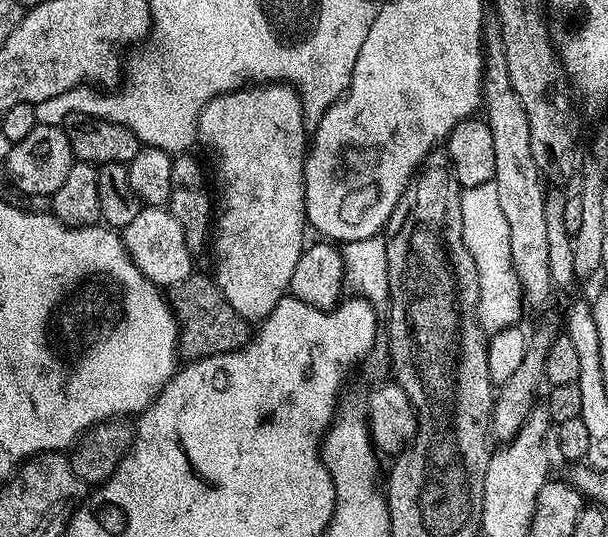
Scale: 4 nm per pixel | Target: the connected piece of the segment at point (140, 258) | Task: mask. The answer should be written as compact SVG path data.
M140 207L137 218L133 218L129 226L121 229L121 235L123 245L137 270L141 270L141 274L145 274L149 282L158 284L160 289L169 290L175 284L185 282L193 274L193 254L185 242L185 230L181 230L181 222L177 222L177 218L173 218L166 207Z

